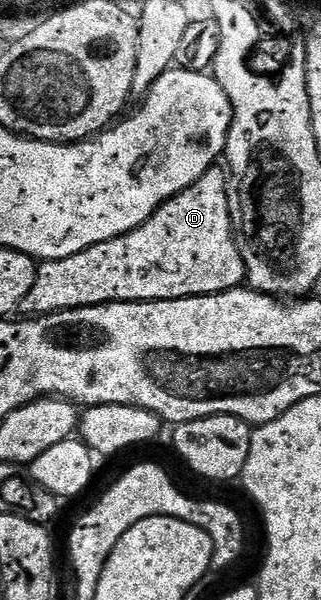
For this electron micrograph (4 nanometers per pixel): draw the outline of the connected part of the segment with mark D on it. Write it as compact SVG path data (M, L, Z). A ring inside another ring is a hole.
M215 165L195 185L183 189L175 197L171 197L165 203L162 203L159 210L150 217L143 225L139 225L131 233L121 235L113 239L110 243L100 243L83 253L75 253L66 259L47 259L37 268L35 285L31 285L31 293L23 297L19 311L22 316L36 317L39 315L50 315L56 311L66 311L72 307L94 307L100 303L154 303L156 299L190 299L200 295L218 295L224 291L236 291L246 282L245 266L243 257L237 254L235 240L233 237L233 222L229 220L229 180L224 170L220 171L220 166Z

